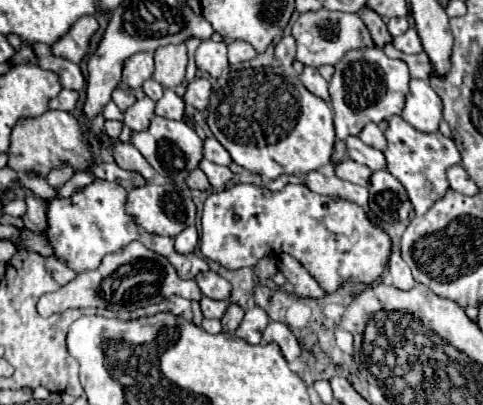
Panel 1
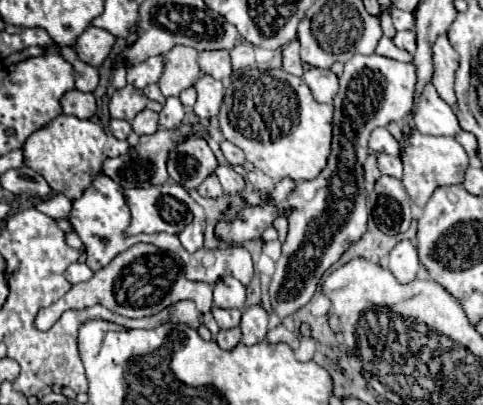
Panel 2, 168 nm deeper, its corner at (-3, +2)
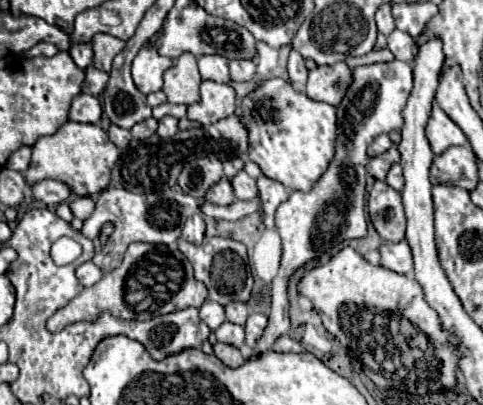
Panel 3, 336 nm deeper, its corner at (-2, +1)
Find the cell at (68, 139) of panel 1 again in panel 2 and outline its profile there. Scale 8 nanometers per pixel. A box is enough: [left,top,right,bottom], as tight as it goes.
[23,114,127,200]

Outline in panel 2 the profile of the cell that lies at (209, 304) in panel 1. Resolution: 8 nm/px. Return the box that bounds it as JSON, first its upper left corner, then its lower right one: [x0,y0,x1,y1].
[213,308,241,330]

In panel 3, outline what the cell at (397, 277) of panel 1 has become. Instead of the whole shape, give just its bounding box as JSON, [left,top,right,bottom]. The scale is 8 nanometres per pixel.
[380,239,414,275]

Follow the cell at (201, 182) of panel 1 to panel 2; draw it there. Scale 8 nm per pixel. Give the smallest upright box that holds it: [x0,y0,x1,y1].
[197,174,225,198]

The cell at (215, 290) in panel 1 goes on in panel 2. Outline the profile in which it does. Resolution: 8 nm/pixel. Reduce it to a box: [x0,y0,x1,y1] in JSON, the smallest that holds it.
[213,278,245,310]

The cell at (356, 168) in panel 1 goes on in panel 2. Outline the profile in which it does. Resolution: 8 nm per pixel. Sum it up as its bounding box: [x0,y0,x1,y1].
[365,154,381,184]

